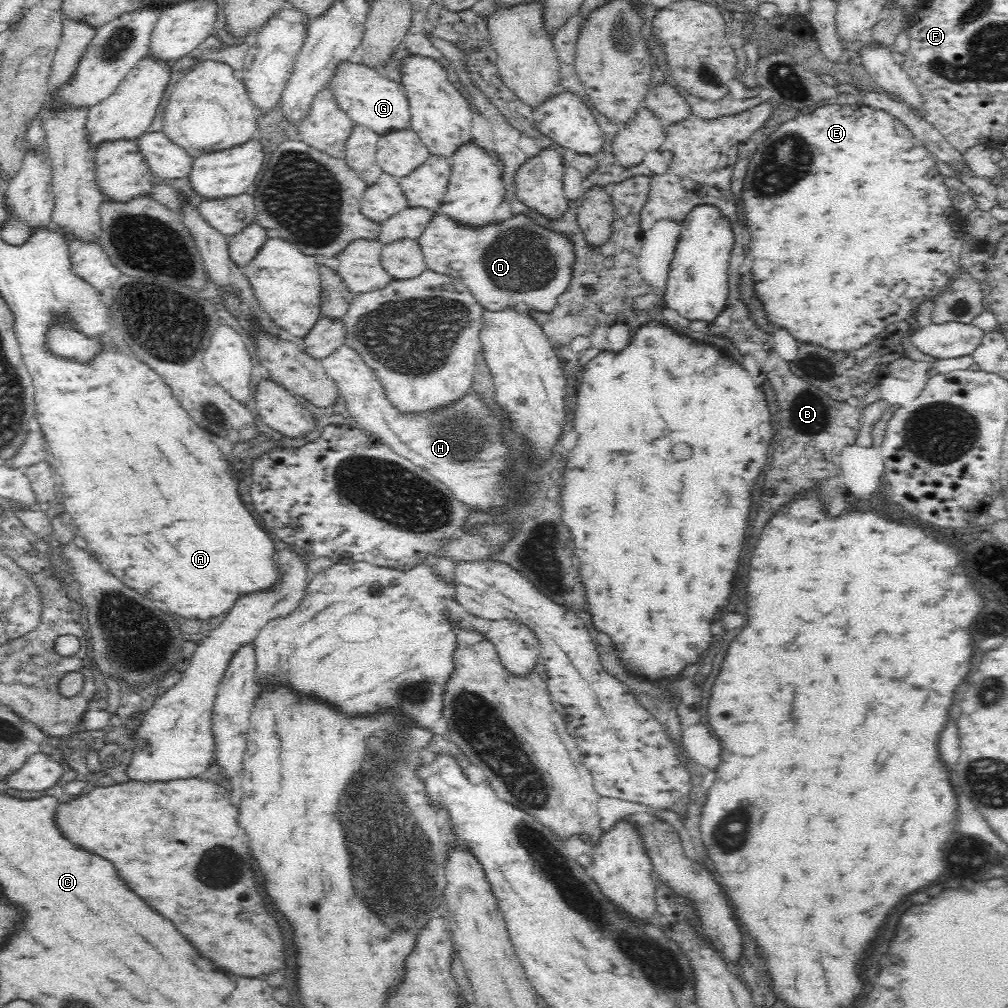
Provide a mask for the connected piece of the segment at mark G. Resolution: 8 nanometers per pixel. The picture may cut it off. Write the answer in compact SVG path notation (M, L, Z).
M346 60L335 65L333 76L330 84L334 84L332 92L339 108L346 112L354 124L364 125L378 135L409 128L409 104L404 94L405 89L400 88L400 84L378 76L372 67Z

